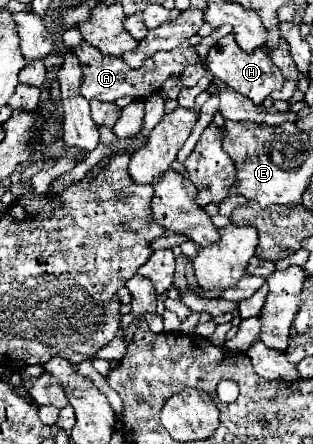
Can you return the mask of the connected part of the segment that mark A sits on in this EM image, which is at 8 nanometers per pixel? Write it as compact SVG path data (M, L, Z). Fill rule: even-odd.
M81 42L77 48L73 48L77 58L83 64L83 82L81 82L81 94L85 100L101 100L101 102L113 102L121 96L129 96L133 100L145 100L151 94L159 92L161 84L171 76L181 76L183 70L189 64L197 64L197 56L193 46L183 44L171 52L153 54L153 58L145 60L145 66L139 70L129 68L119 56L103 56L95 46L89 46L87 42Z

